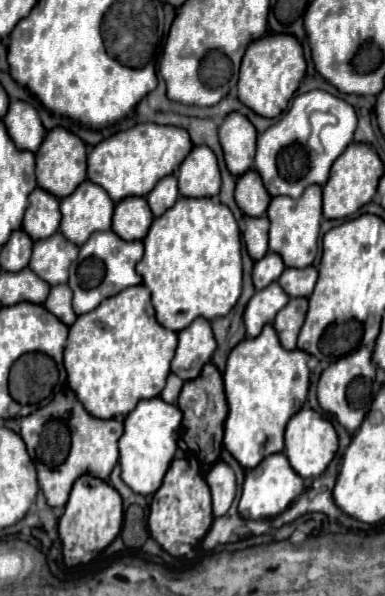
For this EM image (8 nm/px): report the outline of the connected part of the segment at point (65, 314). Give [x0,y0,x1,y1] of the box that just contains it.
[44,284,76,326]

